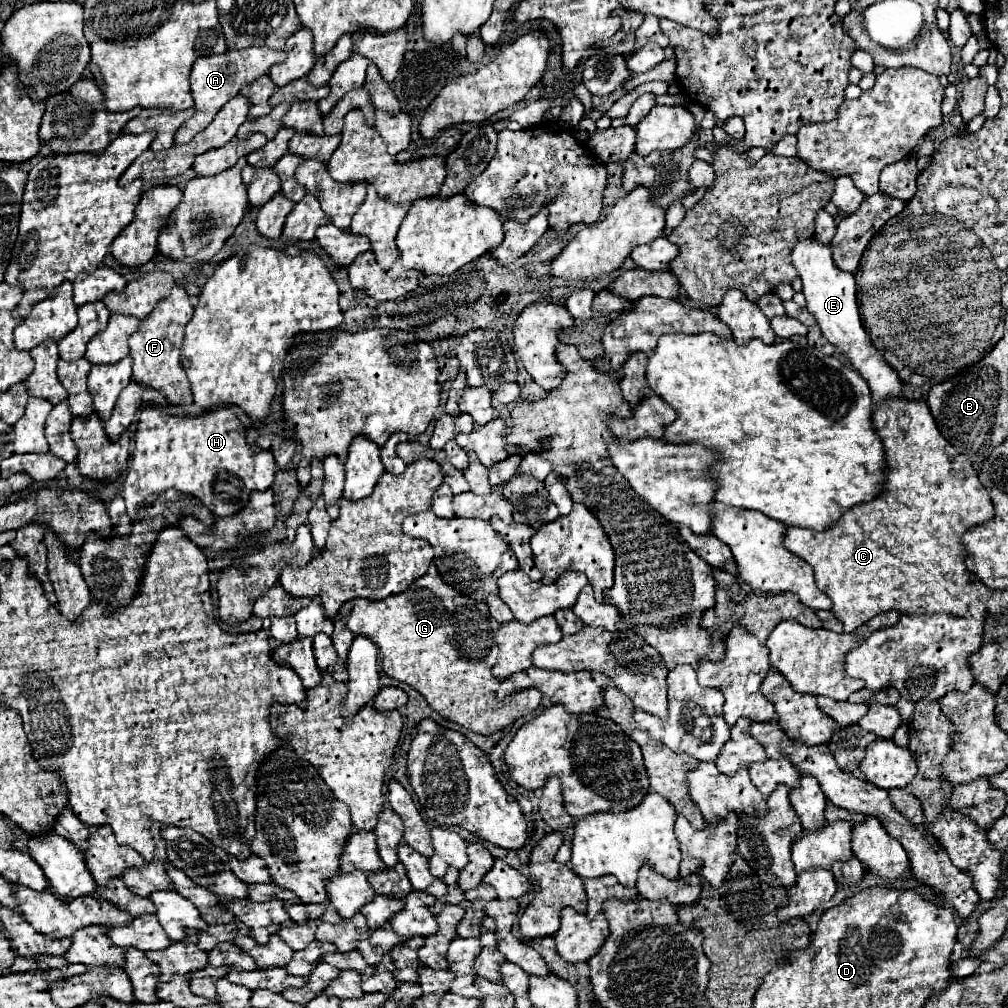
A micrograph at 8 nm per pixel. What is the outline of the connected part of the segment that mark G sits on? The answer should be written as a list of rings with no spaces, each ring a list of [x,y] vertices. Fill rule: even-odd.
[[[435,565],[407,593],[387,597],[385,601],[355,599],[347,627],[377,645],[385,675],[411,685],[443,719],[469,731],[493,735],[541,705],[543,695],[537,689],[525,689],[511,701],[497,699],[499,681],[491,669],[497,661],[495,633],[499,623],[489,615],[487,603],[455,593],[439,577]]]

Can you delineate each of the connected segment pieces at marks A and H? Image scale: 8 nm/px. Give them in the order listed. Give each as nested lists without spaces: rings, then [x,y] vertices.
[[[251,47],[251,49],[241,49],[241,51],[225,51],[221,55],[199,57],[193,63],[193,71],[191,71],[191,93],[193,93],[193,99],[195,99],[195,115],[177,129],[175,145],[189,143],[199,131],[203,131],[213,121],[213,117],[219,113],[219,109],[229,99],[233,99],[245,85],[259,79],[273,65],[283,63],[283,61],[285,61],[283,51],[263,49],[263,47]]]
[[[145,407],[139,415],[135,451],[123,481],[123,499],[127,503],[127,513],[131,521],[137,521],[139,507],[155,503],[155,499],[167,489],[175,489],[183,495],[201,499],[215,517],[231,517],[247,507],[251,493],[267,491],[273,485],[275,473],[277,465],[273,455],[269,451],[253,453],[251,445],[247,443],[247,431],[245,427],[241,427],[239,419],[231,413],[231,409],[215,409],[199,417],[169,417],[161,415],[161,411],[155,407]]]

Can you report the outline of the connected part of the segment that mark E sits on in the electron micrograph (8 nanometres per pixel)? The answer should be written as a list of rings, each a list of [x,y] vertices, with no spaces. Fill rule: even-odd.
[[[817,239],[799,241],[793,251],[793,265],[799,271],[799,277],[803,281],[803,295],[807,299],[807,309],[817,319],[817,325],[821,327],[823,337],[833,343],[839,353],[843,353],[851,365],[859,371],[859,375],[867,381],[873,401],[879,405],[885,399],[901,399],[903,397],[903,383],[897,375],[897,371],[885,361],[885,357],[877,351],[877,347],[871,343],[867,331],[863,329],[859,305],[857,305],[857,289],[855,289],[855,277],[851,273],[845,273],[835,267],[829,245],[819,243]]]

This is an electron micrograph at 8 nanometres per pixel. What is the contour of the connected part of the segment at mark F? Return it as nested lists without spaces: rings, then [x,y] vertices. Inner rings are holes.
[[[183,287],[171,291],[167,301],[161,301],[147,321],[141,321],[139,331],[129,339],[129,355],[133,359],[133,381],[139,385],[159,389],[171,405],[191,405],[193,395],[189,389],[189,381],[185,369],[181,367],[181,343],[185,337],[185,325],[193,317],[193,307],[189,303],[189,295]]]

